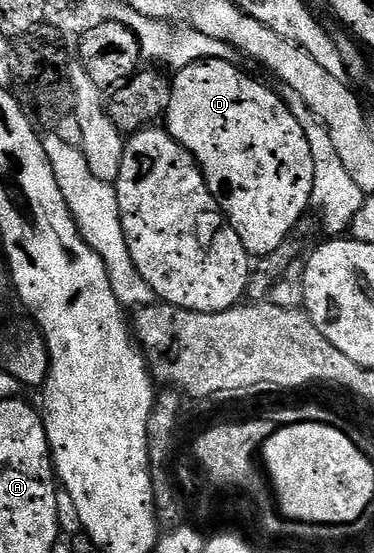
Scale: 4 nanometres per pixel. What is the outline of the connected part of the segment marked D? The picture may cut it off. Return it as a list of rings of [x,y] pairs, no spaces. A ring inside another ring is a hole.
[[[223,57],[202,59],[174,72],[165,130],[195,158],[209,193],[219,202],[219,210],[226,215],[237,237],[241,237],[247,254],[262,257],[279,248],[281,241],[308,214],[313,193],[313,153],[309,153],[305,129],[297,125],[297,117],[289,113],[282,98],[225,60]]]

